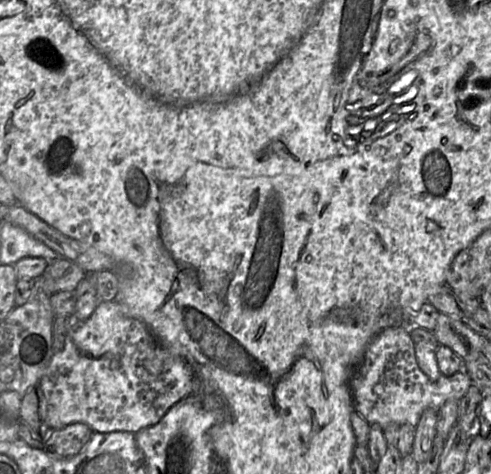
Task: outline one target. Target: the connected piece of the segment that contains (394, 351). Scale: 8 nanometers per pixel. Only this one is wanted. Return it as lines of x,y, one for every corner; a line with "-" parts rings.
404,321
403,325
380,331
368,344
362,363
350,381
354,409
369,425
379,424
383,429
390,423
400,423
415,428
426,409
438,411
449,399
460,401
473,384
464,370
431,381
418,366
409,327
409,322

